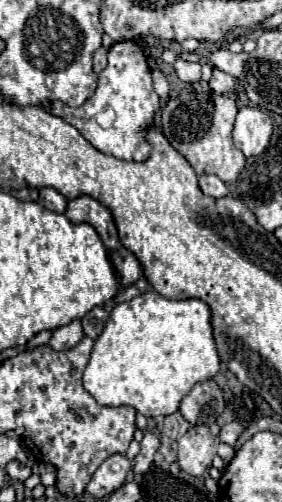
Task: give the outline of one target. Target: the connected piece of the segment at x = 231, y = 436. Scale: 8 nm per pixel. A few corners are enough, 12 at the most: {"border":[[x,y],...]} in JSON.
{"border":[[236,421],[220,427],[218,443],[234,445],[244,427]]}

